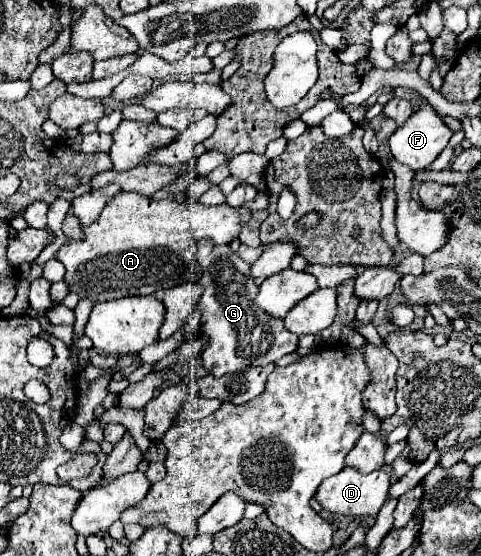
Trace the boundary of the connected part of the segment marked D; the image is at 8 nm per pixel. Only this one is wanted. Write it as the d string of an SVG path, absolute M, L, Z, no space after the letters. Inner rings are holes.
M345 467L341 473L325 479L317 493L315 499L321 503L323 509L331 511L331 513L339 513L339 515L349 515L349 517L367 517L367 515L377 515L379 509L383 507L387 493L389 493L389 473L379 469L379 471L371 471L371 473L359 473L353 467Z

